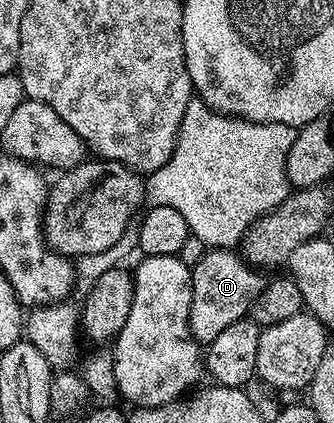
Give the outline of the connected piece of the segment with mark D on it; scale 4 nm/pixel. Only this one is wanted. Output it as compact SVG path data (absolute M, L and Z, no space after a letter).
M208 249L205 250L202 261L192 268L192 296L190 297L190 321L188 330L191 338L201 345L207 345L222 333L222 329L228 328L234 321L245 318L251 312L252 301L260 295L265 285L265 280L260 279L261 272L253 269L244 262L243 258L232 249Z

